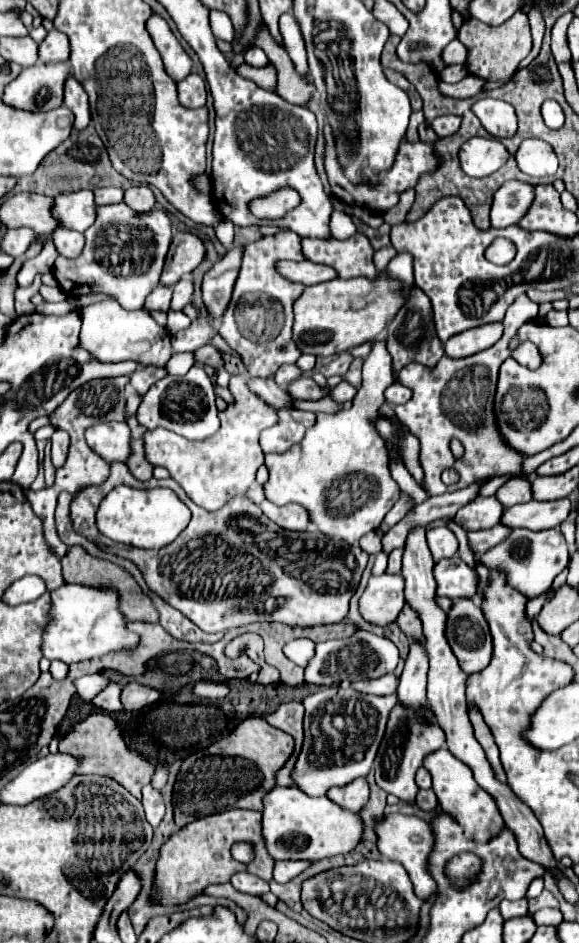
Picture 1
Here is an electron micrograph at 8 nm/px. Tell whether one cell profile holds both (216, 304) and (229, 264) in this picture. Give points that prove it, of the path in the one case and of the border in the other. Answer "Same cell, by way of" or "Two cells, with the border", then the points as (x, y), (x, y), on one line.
Same cell, by way of (207, 278)

